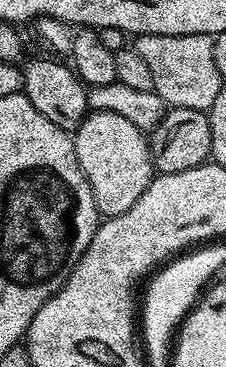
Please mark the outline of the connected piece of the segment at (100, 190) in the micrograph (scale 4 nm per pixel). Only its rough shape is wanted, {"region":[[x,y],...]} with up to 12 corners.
{"region":[[90,110],[72,136],[98,216],[155,177],[146,132]]}

